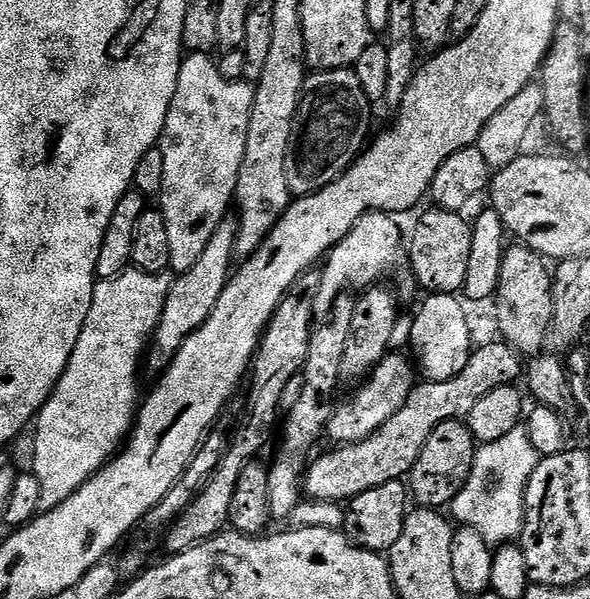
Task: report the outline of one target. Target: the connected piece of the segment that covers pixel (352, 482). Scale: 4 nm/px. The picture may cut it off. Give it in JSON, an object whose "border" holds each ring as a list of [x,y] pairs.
{"border":[[[497,343],[482,344],[479,348],[477,345],[470,353],[468,366],[464,366],[456,378],[419,383],[412,394],[408,394],[408,402],[368,438],[357,440],[355,444],[331,447],[331,452],[324,453],[311,468],[309,465],[305,469],[305,495],[307,492],[310,495],[307,497],[314,502],[349,502],[368,490],[376,490],[376,486],[384,486],[384,482],[409,477],[416,458],[420,458],[420,450],[424,450],[432,430],[436,430],[440,422],[465,418],[484,394],[505,384],[514,384],[521,372],[523,375],[524,360],[519,352],[511,344]]]}

